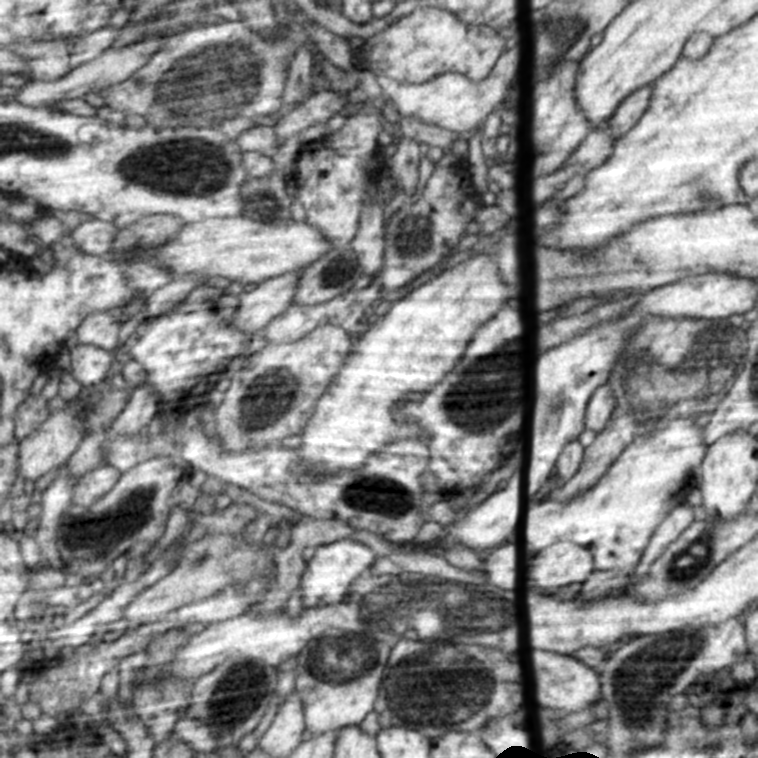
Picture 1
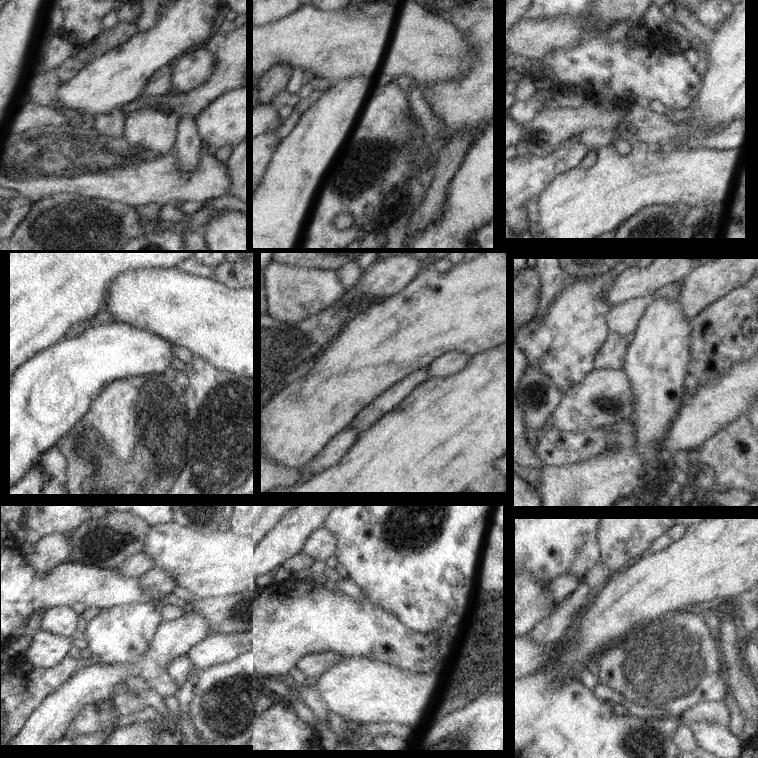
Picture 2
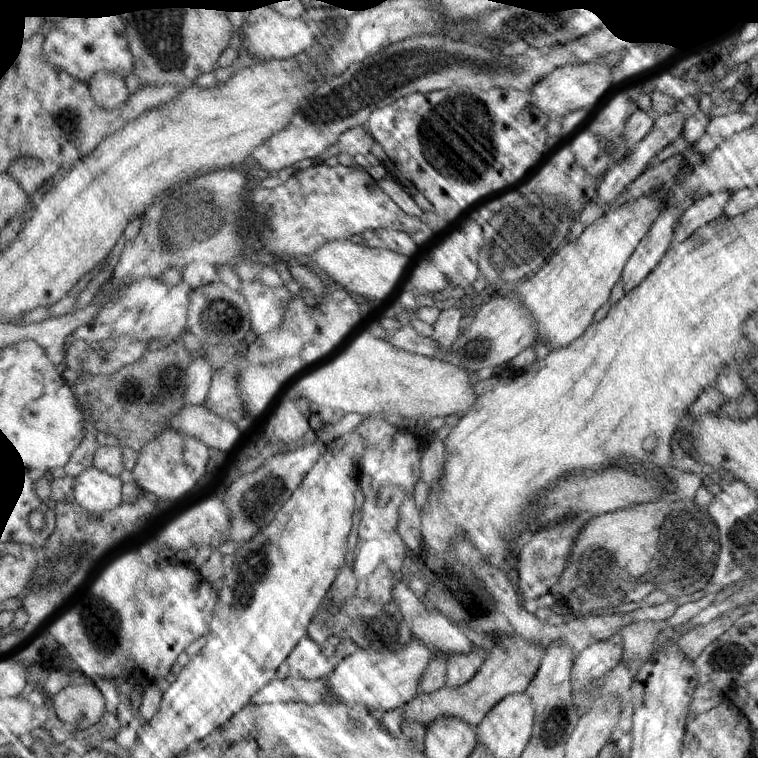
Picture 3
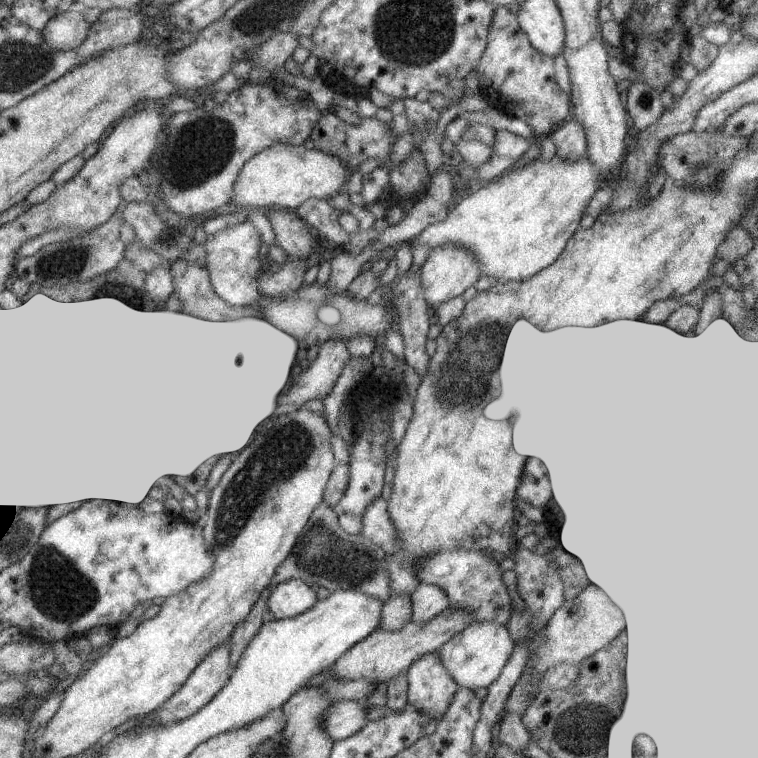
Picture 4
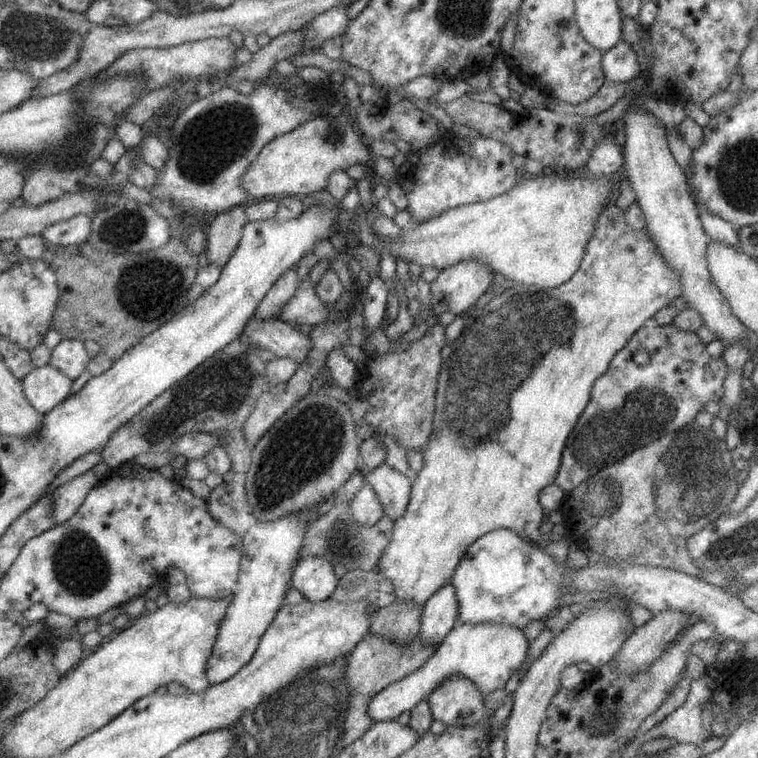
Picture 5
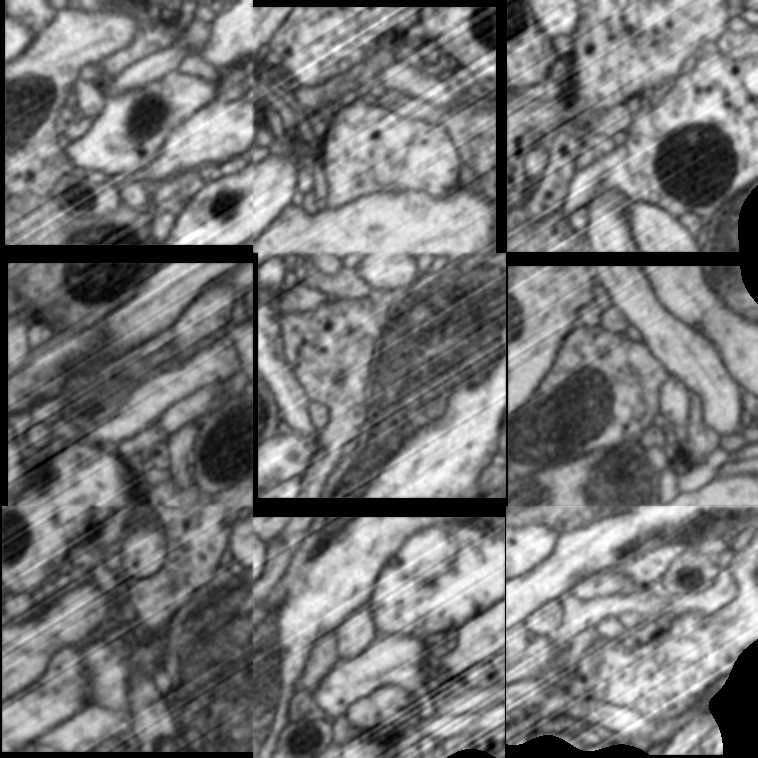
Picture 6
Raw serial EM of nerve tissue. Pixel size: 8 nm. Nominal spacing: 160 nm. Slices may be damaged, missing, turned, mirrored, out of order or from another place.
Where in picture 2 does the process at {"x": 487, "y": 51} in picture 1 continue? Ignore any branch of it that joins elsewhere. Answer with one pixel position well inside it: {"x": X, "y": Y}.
{"x": 291, "y": 618}

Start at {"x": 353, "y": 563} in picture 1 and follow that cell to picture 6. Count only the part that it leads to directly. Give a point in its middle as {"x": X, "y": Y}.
{"x": 248, "y": 540}

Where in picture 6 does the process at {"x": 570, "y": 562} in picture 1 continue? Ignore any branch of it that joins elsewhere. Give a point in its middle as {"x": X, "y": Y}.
{"x": 390, "y": 661}

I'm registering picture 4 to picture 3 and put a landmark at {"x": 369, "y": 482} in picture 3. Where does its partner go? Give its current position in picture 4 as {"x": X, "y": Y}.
{"x": 355, "y": 419}

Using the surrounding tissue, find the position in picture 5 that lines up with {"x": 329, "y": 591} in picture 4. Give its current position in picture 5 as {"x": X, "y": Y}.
{"x": 352, "y": 576}

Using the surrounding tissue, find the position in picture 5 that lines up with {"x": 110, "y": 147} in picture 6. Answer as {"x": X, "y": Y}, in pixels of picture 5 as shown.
{"x": 166, "y": 182}

